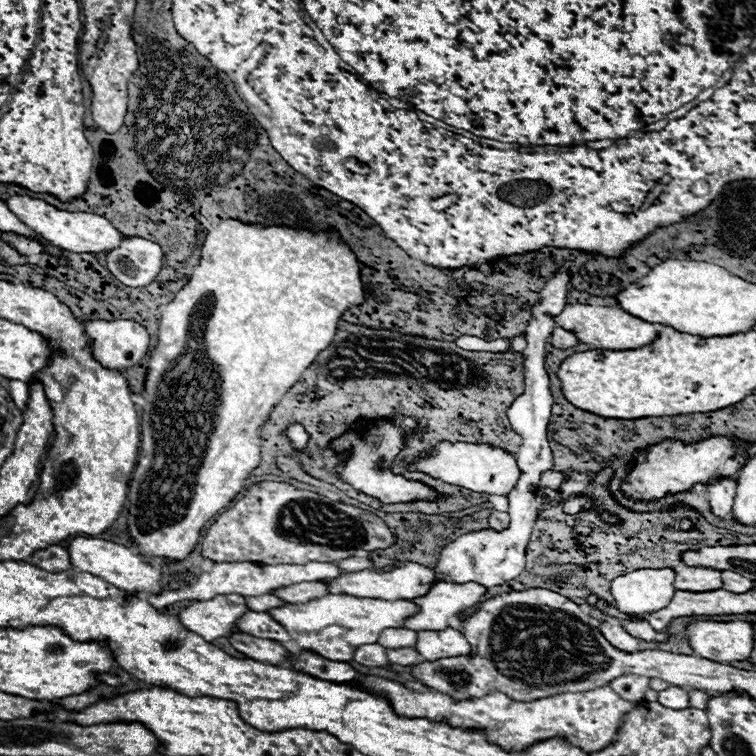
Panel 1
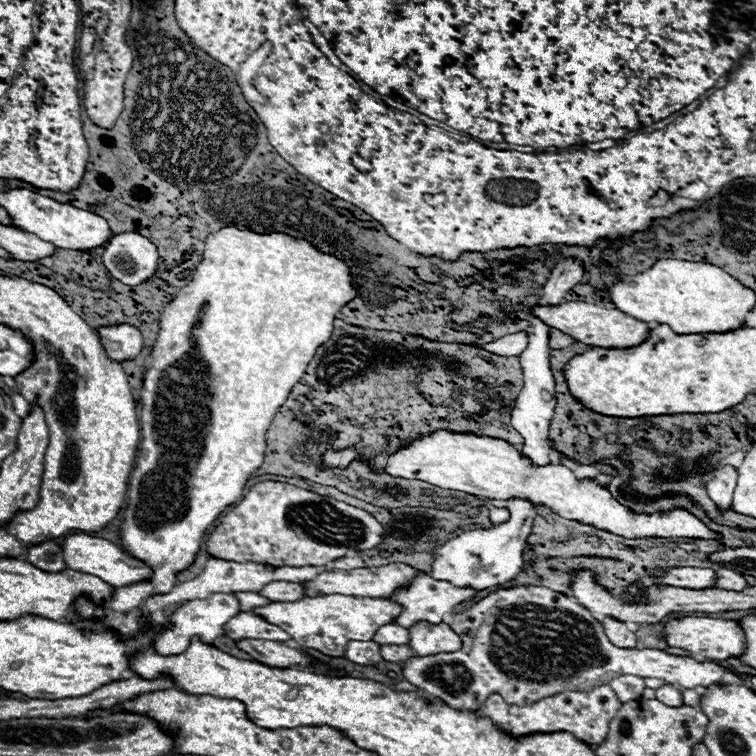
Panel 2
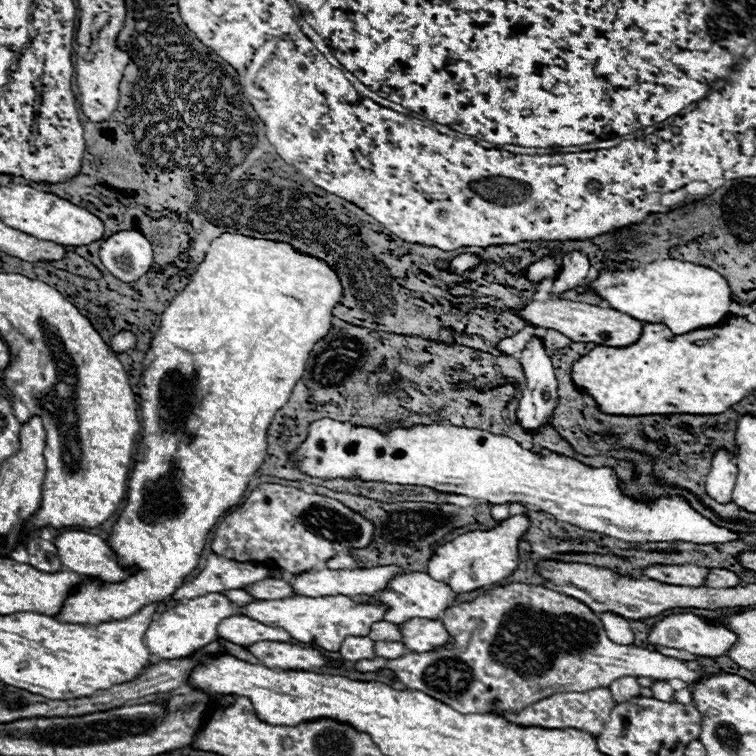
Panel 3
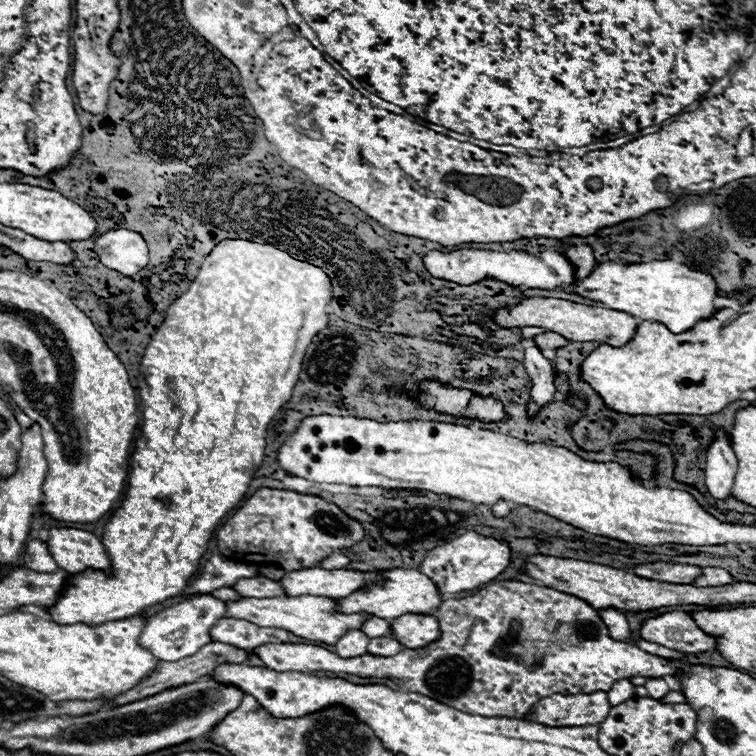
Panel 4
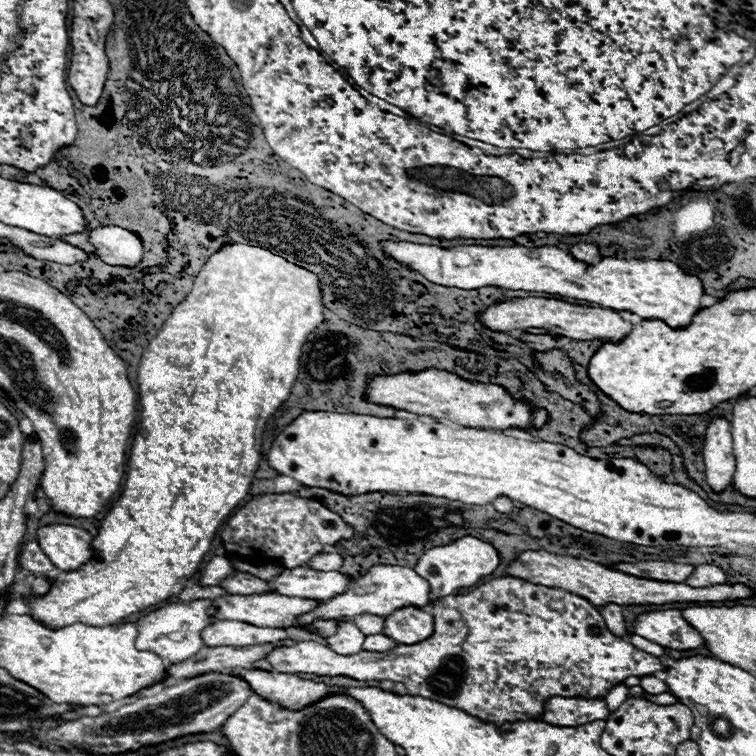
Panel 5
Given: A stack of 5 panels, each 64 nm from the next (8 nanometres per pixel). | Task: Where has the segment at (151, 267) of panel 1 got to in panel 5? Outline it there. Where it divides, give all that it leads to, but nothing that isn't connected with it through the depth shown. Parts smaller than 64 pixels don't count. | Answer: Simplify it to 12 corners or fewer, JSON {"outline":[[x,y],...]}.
{"outline":[[120,226],[94,228],[88,240],[106,264],[132,268],[140,238]]}

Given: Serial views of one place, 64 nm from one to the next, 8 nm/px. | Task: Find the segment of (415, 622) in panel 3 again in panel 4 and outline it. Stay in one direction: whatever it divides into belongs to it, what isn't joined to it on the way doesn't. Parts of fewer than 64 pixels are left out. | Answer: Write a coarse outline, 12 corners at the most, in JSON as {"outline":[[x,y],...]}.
{"outline":[[424,614],[390,620],[406,648],[426,646],[438,636],[438,620]]}

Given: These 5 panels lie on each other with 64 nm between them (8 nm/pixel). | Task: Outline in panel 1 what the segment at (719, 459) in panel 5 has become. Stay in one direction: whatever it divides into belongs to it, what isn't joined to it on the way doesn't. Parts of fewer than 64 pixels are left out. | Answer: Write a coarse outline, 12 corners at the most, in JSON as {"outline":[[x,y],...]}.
{"outline":[[736,478],[716,480],[706,492],[712,512],[732,514]]}

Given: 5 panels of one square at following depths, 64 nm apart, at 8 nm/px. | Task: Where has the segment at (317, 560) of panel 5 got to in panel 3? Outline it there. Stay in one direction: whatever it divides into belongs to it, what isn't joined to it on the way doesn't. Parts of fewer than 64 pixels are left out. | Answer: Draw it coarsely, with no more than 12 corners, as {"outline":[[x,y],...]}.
{"outline":[[336,556],[324,566],[330,570],[352,570],[356,560],[352,556]]}

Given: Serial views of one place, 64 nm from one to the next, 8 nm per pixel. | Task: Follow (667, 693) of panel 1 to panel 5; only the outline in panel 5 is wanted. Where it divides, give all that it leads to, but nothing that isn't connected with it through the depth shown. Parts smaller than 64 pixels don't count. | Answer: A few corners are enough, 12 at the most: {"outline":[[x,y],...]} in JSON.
{"outline":[[654,676],[640,678],[640,686],[648,694],[666,692],[666,684]]}

